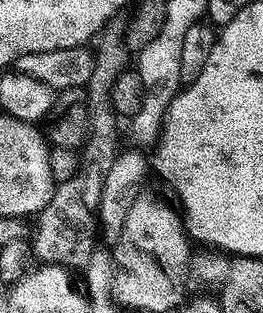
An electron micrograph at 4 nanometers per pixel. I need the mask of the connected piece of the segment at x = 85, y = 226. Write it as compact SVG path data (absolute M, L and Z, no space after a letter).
M113 17L106 23L95 39L92 53L93 71L89 82L83 87L89 101L89 135L79 151L79 172L75 172L71 180L63 180L54 185L51 200L36 215L35 229L31 234L31 250L36 261L41 264L56 264L66 268L84 267L95 248L93 237L98 237L99 234L97 209L101 203L103 180L107 176L107 168L111 168L119 153L119 116L111 104L111 88L115 88L115 80L119 80L123 71L131 66L131 55L125 46L125 22L120 17Z

